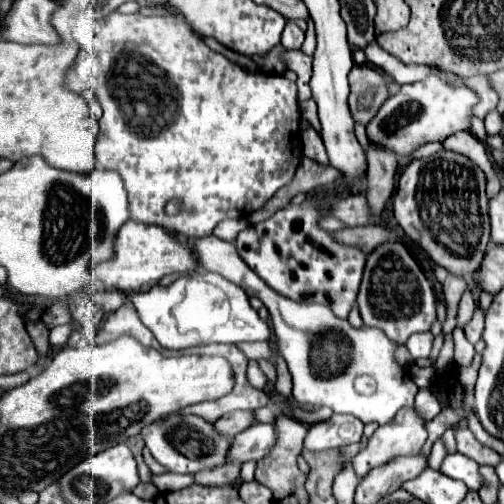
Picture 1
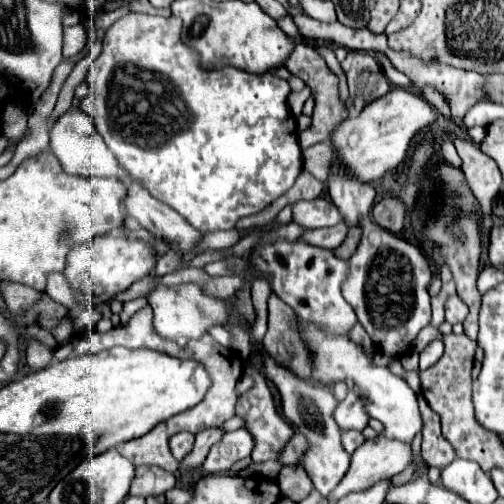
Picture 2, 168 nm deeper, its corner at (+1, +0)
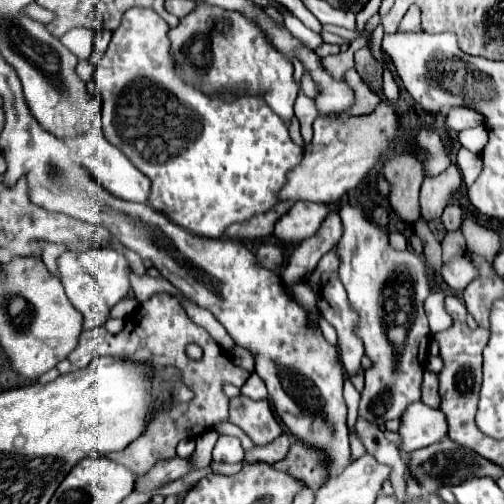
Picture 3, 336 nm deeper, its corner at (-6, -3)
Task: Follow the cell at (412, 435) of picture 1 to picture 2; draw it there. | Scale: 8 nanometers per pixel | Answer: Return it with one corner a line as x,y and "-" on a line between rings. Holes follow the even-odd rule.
384,434
366,440
352,454
352,464
344,482
336,486
334,500
340,500
352,490
364,490
376,484
380,478
392,478
400,474
412,462
412,446
408,442
390,440

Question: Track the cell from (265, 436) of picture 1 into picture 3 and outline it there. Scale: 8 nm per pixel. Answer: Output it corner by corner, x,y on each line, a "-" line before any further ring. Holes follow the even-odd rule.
219,435
215,449
213,449
213,459
215,461
227,461
227,463
237,463
243,461
243,447
237,437
229,435

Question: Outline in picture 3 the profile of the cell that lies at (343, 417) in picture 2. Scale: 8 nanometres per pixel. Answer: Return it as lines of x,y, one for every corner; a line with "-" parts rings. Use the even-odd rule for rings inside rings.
343,205
339,217
343,235
333,249
341,259
339,279
347,291
351,309
359,315
355,333
365,345
365,355
371,359
371,367
365,369
359,415
375,423
379,419
385,423
401,417
411,403
421,401
421,383
431,341
423,301
431,293
431,281
425,261
409,249
395,251
387,235
371,223
363,207
-
387,327
401,327
401,339
393,341
393,333
397,335
397,331

